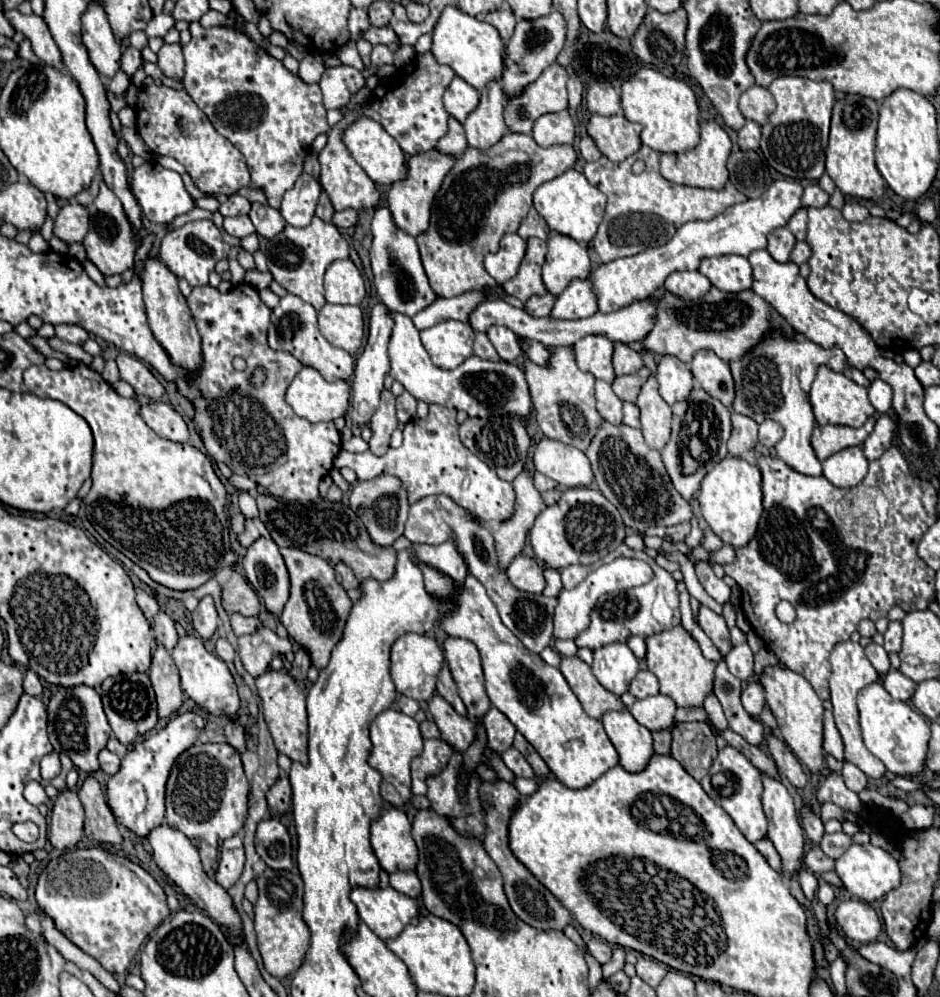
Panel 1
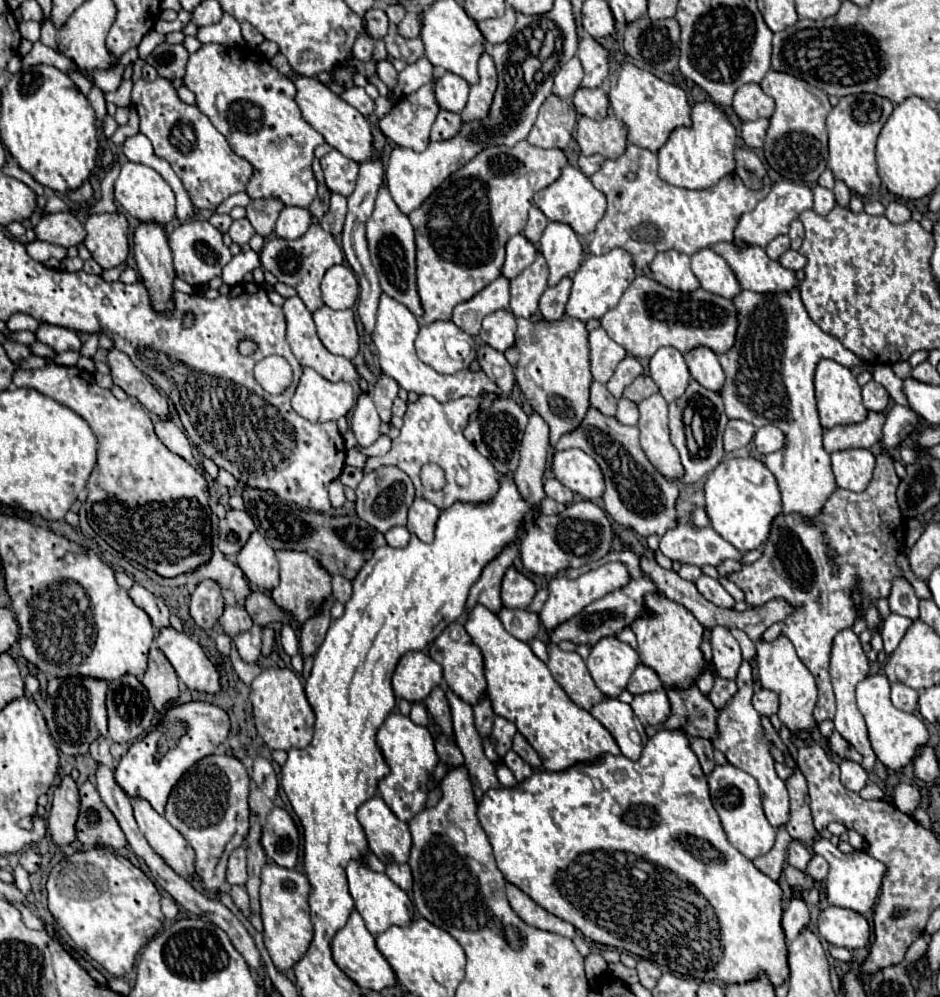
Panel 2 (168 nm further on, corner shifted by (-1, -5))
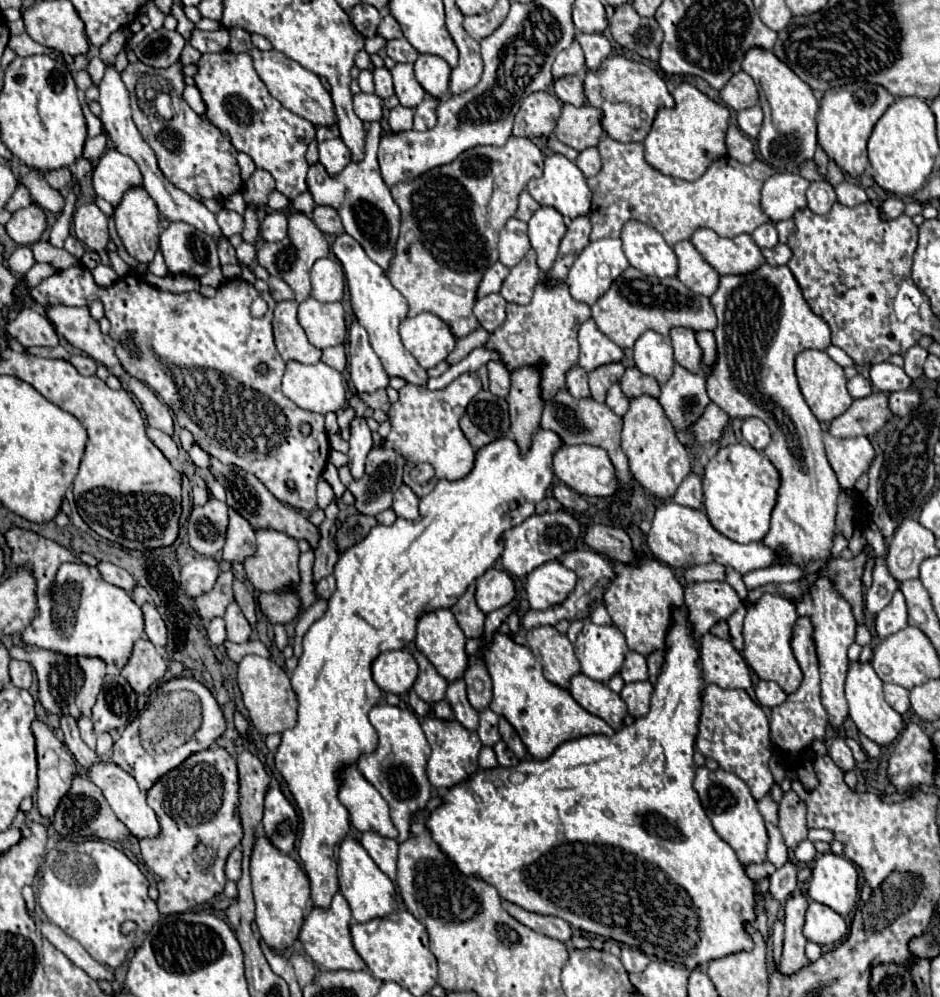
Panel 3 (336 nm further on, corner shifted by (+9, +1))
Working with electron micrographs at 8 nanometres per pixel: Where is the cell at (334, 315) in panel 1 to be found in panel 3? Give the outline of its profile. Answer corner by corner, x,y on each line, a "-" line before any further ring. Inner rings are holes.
307,298
299,304
299,324
303,326
309,342
321,350
343,344
347,336
341,302
323,304
315,298

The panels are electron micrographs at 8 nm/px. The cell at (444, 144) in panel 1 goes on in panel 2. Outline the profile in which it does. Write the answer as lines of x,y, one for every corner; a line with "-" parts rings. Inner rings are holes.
439,110
437,120
433,122
433,130
431,130
431,140
447,140
453,138
459,132
461,126
461,116
449,110

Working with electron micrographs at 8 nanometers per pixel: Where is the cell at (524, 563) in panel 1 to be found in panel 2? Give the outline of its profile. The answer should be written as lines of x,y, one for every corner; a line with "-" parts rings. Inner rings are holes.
509,568
501,582
501,602
505,608
527,608
535,596
535,584
515,568

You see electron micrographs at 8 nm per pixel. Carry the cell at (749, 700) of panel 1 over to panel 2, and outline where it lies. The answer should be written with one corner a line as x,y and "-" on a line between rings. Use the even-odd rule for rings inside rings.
763,688
753,696
753,706
761,716
773,716
779,710
779,696
775,692

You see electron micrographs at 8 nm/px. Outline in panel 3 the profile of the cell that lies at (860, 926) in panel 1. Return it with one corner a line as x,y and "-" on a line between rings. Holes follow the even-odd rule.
811,900
803,932
811,942
817,942
819,946
831,946
843,940
843,936
847,934
847,922
829,906

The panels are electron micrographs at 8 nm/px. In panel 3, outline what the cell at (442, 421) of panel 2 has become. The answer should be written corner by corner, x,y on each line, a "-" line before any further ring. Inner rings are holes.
469,372
469,374
463,374
457,380
453,380
443,390
429,390
427,386
405,384
399,390
399,400
391,404
391,408
387,412
389,422
391,422
391,432
387,436
385,446
389,450
395,450
399,456
405,458
403,482
419,498
427,496
441,478
445,478
445,480
461,480
475,466
475,448
463,436
463,432
459,428
459,418
463,416
467,404
473,400
473,396
479,390
481,390
479,376
475,372
-
419,462
429,462
435,468
435,478
431,482
423,484
423,486
415,484
409,478
409,470

